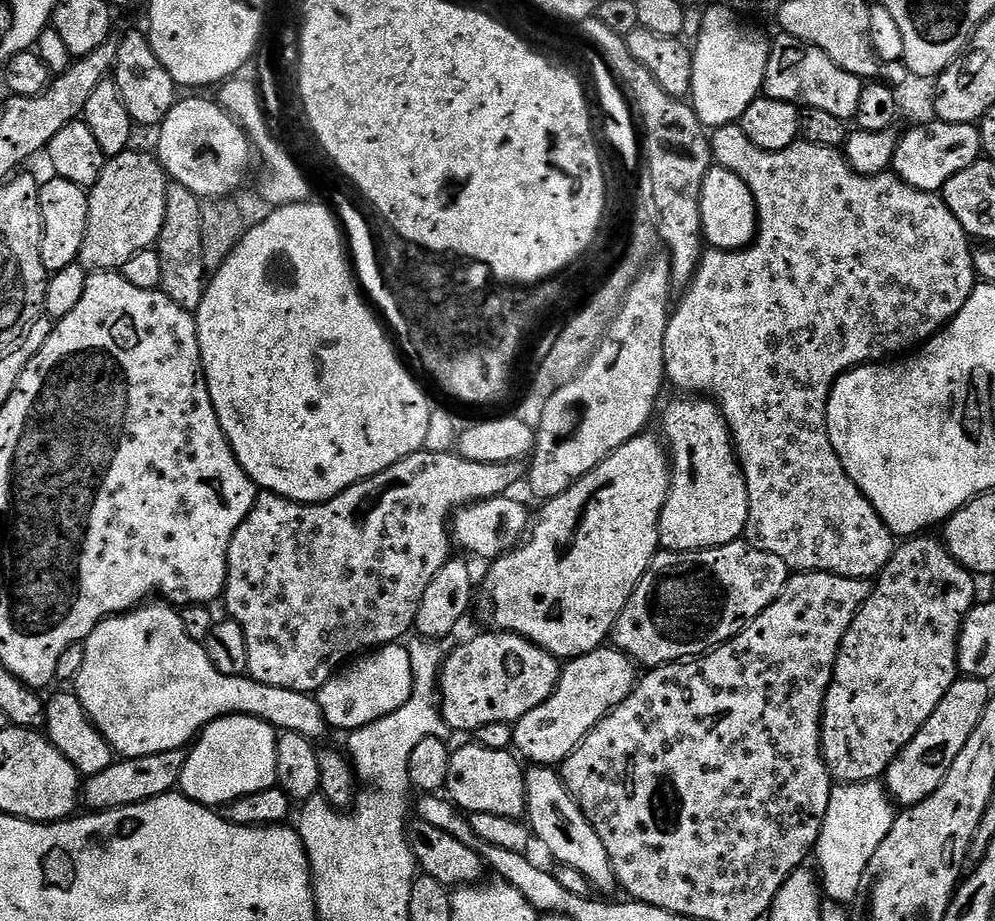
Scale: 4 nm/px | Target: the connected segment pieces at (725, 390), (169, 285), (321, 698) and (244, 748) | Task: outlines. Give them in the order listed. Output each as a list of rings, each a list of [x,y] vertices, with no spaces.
[[[739,123],[727,124],[726,126],[715,129],[715,131],[711,133],[710,143],[712,145],[713,161],[715,161],[719,167],[730,170],[734,174],[738,174],[738,178],[742,178],[742,182],[746,182],[746,186],[750,186],[750,194],[754,194],[754,202],[756,203],[756,237],[752,239],[752,243],[749,244],[748,247],[739,248],[737,252],[708,250],[705,251],[704,256],[700,259],[700,265],[694,274],[694,278],[690,282],[690,286],[683,289],[681,296],[684,297],[681,298],[680,305],[678,305],[678,300],[675,307],[671,309],[668,318],[666,338],[664,339],[664,375],[667,383],[669,385],[673,384],[676,388],[681,388],[681,390],[684,391],[681,393],[684,394],[703,394],[720,408],[721,415],[724,416],[725,422],[728,423],[728,430],[732,434],[732,443],[736,449],[736,459],[740,461],[740,468],[744,471],[744,477],[746,478],[746,490],[748,491],[747,543],[754,545],[758,550],[766,550],[770,554],[778,554],[778,558],[782,558],[782,562],[786,562],[786,566],[796,574],[801,572],[829,572],[835,576],[845,576],[851,580],[868,580],[869,578],[879,577],[880,571],[888,565],[892,553],[896,551],[898,544],[891,530],[884,525],[882,518],[874,510],[874,506],[862,494],[862,490],[858,490],[858,486],[854,486],[854,482],[846,474],[846,470],[842,466],[838,454],[834,454],[834,446],[830,446],[830,434],[828,433],[828,423],[826,422],[826,410],[828,409],[830,390],[834,386],[836,379],[838,379],[843,372],[848,372],[852,368],[859,368],[862,364],[875,364],[883,361],[885,358],[899,357],[909,350],[919,348],[924,341],[936,335],[940,329],[947,328],[948,323],[958,314],[958,310],[962,310],[962,306],[966,306],[970,294],[976,289],[978,283],[978,277],[972,262],[974,248],[973,245],[968,245],[968,243],[970,243],[968,231],[964,229],[962,222],[958,222],[958,218],[954,218],[954,214],[946,206],[943,195],[935,192],[923,192],[922,190],[918,190],[914,186],[910,186],[906,182],[899,180],[891,171],[883,172],[877,176],[863,176],[862,174],[858,174],[848,165],[848,159],[844,157],[844,153],[841,149],[797,142],[790,146],[786,146],[786,150],[778,150],[777,152],[762,150],[758,146],[754,146],[754,142],[750,142],[750,138],[746,138],[746,134],[740,129]]]
[[[175,182],[169,183],[166,194],[166,218],[162,234],[154,245],[156,253],[162,258],[162,282],[159,291],[164,292],[170,298],[170,302],[193,314],[202,302],[206,287],[206,269],[202,262],[200,237],[201,203],[201,197],[186,190],[186,186]]]
[[[397,642],[384,644],[341,667],[321,686],[315,697],[329,729],[341,728],[344,734],[351,734],[357,728],[378,722],[378,718],[386,718],[394,714],[394,710],[406,706],[412,697],[413,686],[410,654],[403,643]]]
[[[223,716],[210,722],[187,749],[179,791],[199,804],[227,806],[246,794],[277,787],[277,735],[277,729],[257,716]]]

